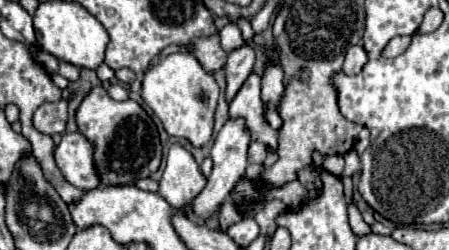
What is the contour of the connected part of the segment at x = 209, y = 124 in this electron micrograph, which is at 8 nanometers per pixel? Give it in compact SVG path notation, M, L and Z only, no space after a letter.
M176 52L160 58L144 72L142 98L162 120L164 130L174 138L186 138L194 148L208 144L214 128L214 112L218 102L218 84L212 74L204 72L192 52Z

